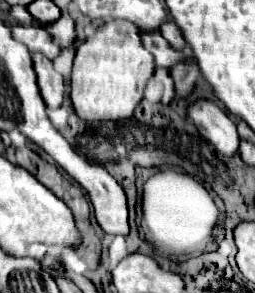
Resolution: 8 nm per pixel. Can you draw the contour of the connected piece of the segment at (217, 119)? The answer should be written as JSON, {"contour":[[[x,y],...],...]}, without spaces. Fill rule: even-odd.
{"contour":[[[199,100],[193,106],[189,106],[189,118],[197,126],[199,134],[207,138],[221,154],[233,158],[239,150],[239,134],[231,118],[213,104],[211,100]]]}

